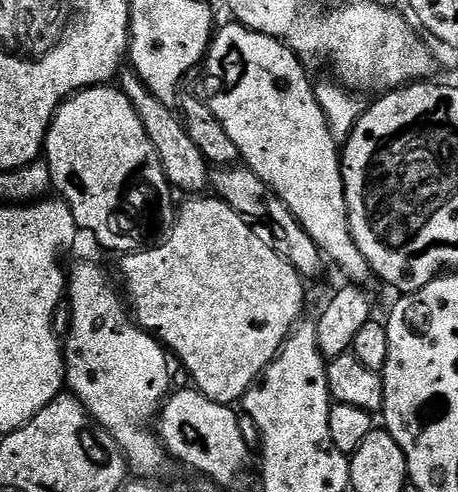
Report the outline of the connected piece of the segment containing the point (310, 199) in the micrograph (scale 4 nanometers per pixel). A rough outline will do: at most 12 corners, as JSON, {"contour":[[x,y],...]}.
{"contour":[[228,21],[202,68],[240,160],[339,266],[373,279],[341,147],[282,39]]}

